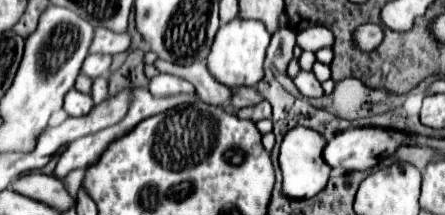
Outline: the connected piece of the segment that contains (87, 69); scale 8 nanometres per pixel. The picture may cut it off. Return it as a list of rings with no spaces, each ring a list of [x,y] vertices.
[[[88,54],[86,62],[82,66],[82,74],[90,76],[90,78],[98,78],[98,76],[106,76],[112,64],[112,56],[114,54]]]

